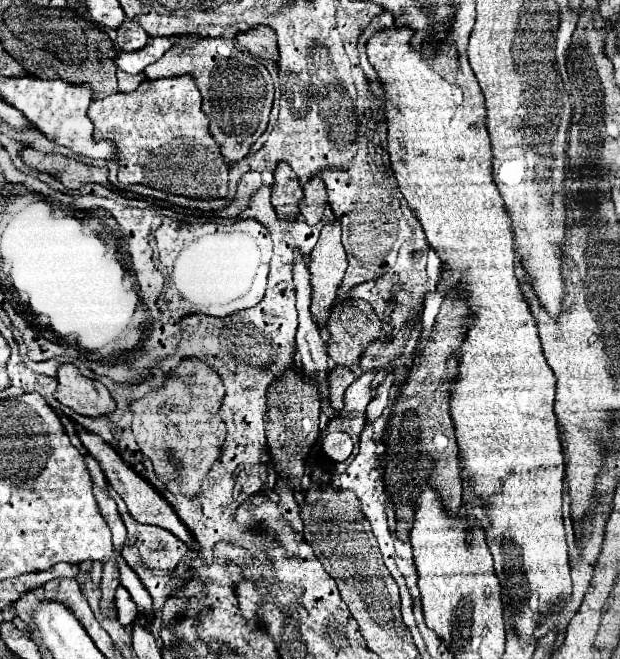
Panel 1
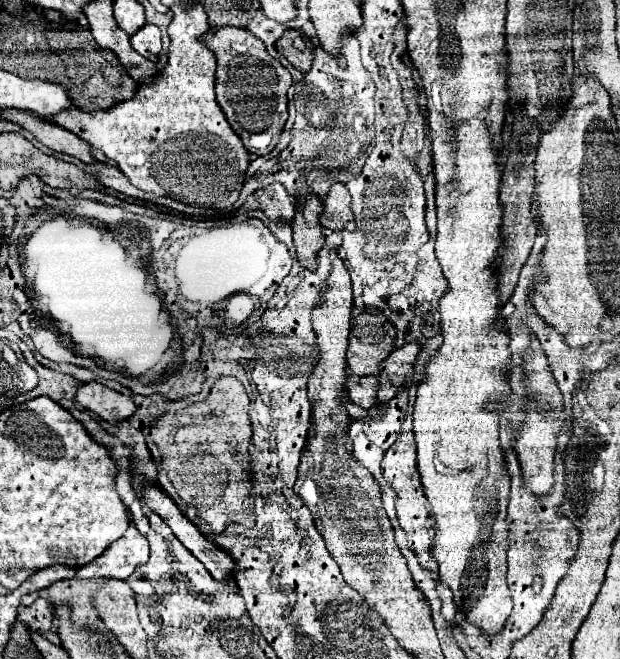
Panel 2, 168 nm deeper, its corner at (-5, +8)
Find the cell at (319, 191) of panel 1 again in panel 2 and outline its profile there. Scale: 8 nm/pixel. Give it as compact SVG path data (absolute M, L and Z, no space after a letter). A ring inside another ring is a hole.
M334 183L324 197L324 213L320 223L326 229L354 229L354 215L350 211L350 193L344 183Z

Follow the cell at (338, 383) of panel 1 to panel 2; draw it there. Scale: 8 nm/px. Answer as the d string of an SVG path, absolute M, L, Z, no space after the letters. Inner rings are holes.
M348 375L346 387L348 387L348 397L356 405L360 405L364 409L370 409L376 405L376 399L372 399L372 395L376 395L376 377L374 375L362 375L362 377Z

